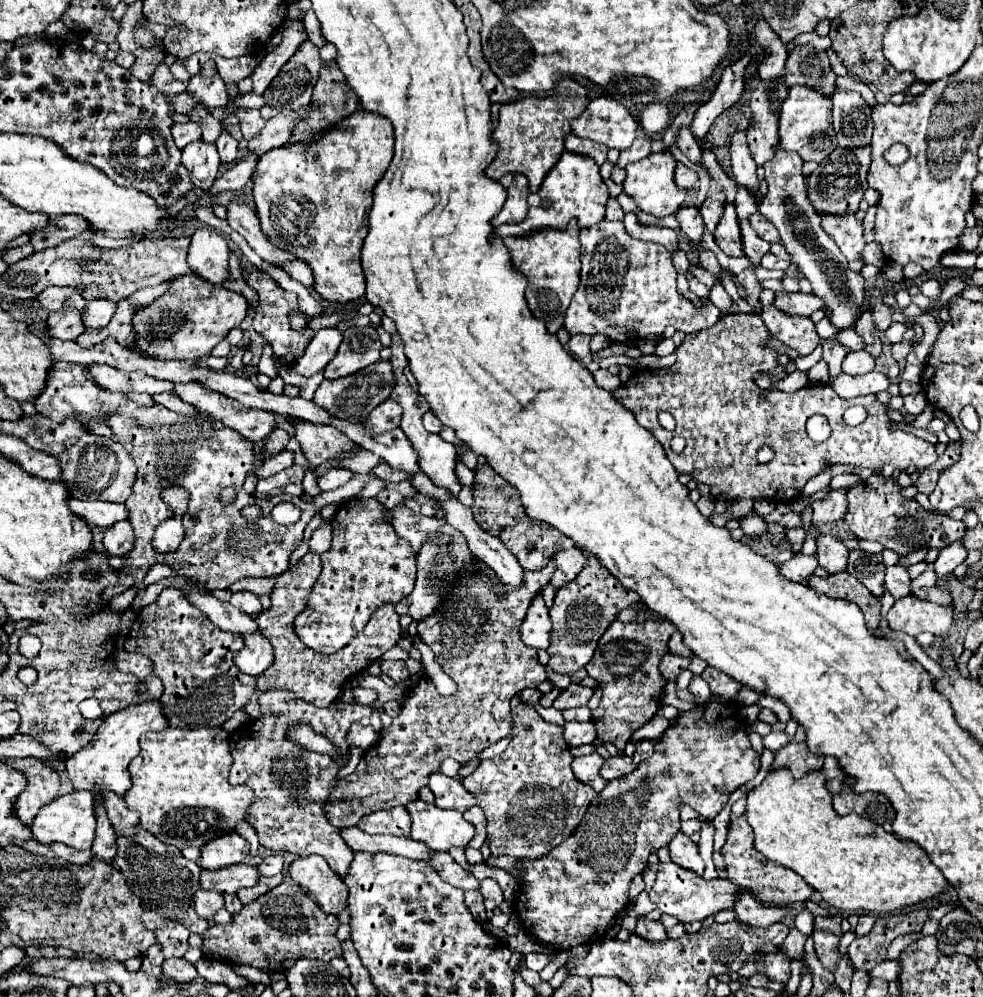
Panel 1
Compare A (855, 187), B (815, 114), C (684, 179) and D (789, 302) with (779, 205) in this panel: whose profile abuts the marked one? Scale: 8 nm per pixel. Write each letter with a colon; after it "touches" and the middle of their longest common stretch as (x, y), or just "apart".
A: touches (808, 199)
B: touches (793, 152)
C: apart
D: touches (819, 297)

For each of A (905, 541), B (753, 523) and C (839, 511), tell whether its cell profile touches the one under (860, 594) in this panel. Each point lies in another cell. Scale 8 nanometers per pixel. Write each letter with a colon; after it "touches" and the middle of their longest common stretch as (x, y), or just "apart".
A: apart
B: apart
C: apart

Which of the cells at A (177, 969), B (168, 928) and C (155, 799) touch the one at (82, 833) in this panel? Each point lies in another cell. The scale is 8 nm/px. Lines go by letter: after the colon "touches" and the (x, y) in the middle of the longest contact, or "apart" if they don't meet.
A: apart
B: apart
C: apart

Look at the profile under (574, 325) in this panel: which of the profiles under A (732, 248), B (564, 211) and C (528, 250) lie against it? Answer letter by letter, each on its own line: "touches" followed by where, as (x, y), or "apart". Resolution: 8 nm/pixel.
A: apart
B: touches (592, 225)
C: touches (579, 276)

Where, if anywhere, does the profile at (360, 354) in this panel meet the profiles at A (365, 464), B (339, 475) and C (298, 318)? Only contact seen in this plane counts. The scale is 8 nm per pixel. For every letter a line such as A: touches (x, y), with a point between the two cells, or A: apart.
A: apart
B: apart
C: apart

